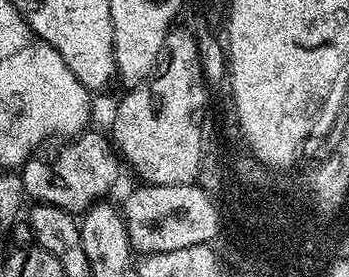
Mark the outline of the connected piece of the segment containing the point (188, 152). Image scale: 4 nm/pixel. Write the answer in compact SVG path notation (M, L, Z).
M169 31L165 48L165 63L158 75L150 83L132 87L116 106L109 136L126 165L128 162L142 183L193 184L191 176L195 167L203 168L205 161L199 157L199 131L195 124L209 116L206 85L199 80L198 42L190 31L184 36L175 36Z

